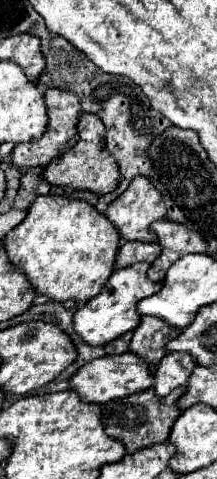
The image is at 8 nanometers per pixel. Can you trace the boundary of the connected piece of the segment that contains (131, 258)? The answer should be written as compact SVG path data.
M124 242L116 256L116 268L126 268L136 262L154 262L160 256L162 248L158 242Z

